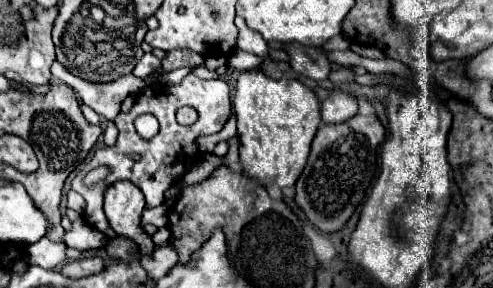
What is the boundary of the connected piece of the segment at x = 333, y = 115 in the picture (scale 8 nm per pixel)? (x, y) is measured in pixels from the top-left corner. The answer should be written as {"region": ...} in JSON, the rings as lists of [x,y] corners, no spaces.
{"region":[[[332,91],[322,103],[322,123],[344,123],[358,113],[358,97],[350,91]]]}

